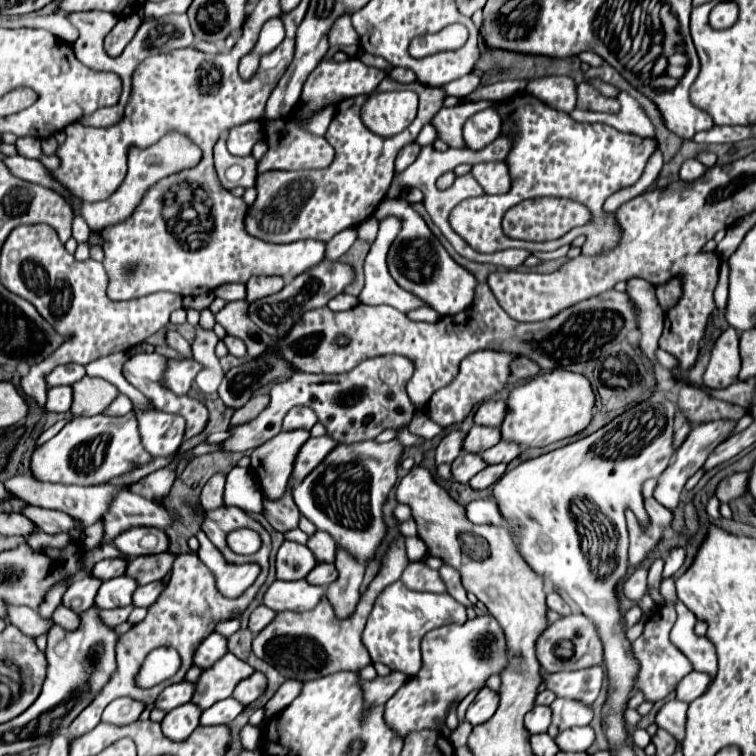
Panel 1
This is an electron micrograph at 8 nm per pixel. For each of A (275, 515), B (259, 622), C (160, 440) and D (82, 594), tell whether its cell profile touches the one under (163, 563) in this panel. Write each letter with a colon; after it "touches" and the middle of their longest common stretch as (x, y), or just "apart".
A: apart
B: apart
C: apart
D: apart

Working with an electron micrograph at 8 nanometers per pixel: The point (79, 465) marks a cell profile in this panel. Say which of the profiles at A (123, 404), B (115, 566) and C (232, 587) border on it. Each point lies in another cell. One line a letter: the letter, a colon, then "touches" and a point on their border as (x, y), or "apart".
A: touches (118, 415)
B: apart
C: apart

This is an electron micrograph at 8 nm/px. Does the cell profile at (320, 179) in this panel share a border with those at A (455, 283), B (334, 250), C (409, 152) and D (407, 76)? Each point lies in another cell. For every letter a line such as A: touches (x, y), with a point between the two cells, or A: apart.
A: touches (377, 204)
B: touches (340, 231)
C: touches (398, 153)
D: touches (399, 81)

